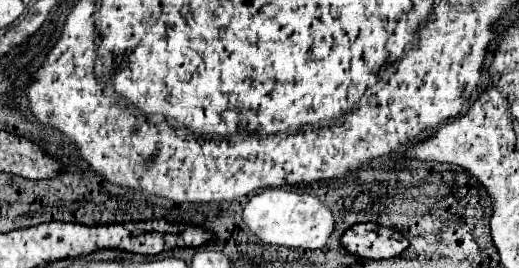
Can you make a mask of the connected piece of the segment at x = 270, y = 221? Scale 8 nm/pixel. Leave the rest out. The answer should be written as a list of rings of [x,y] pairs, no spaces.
[[[264,189],[262,193],[254,195],[244,207],[244,223],[264,243],[296,249],[324,249],[336,229],[330,209],[326,209],[316,197],[286,189]]]

